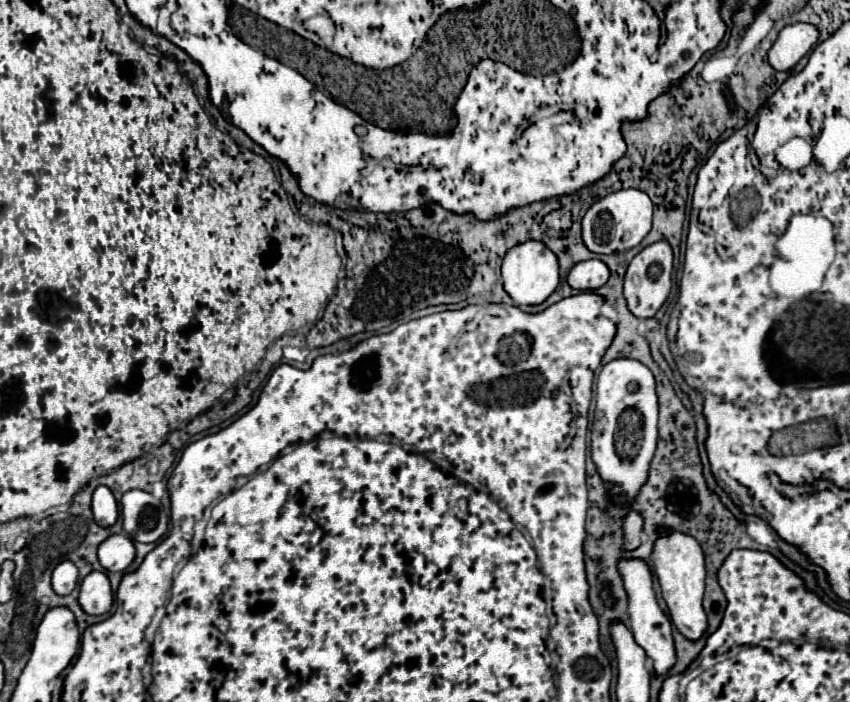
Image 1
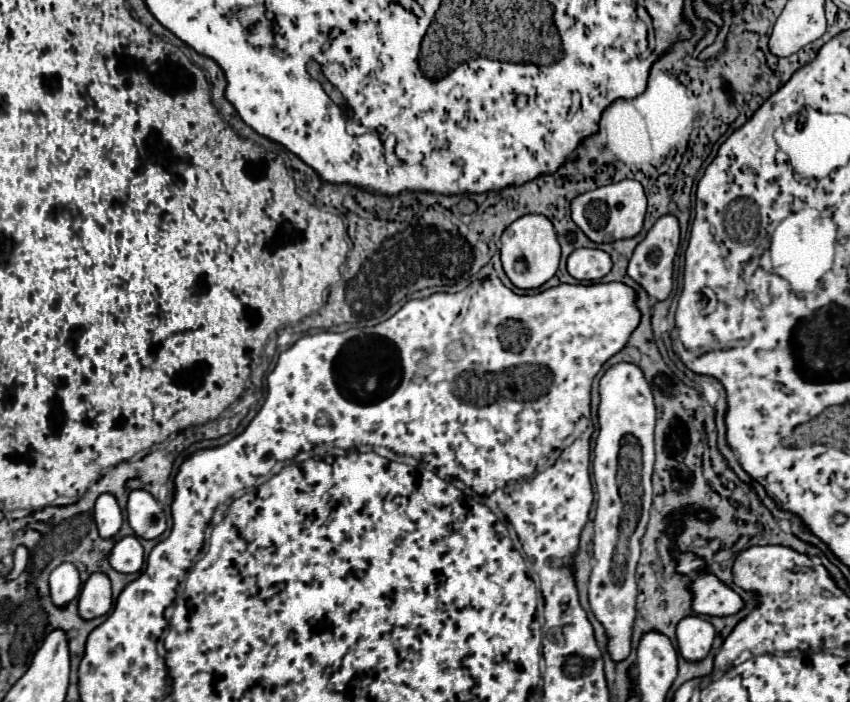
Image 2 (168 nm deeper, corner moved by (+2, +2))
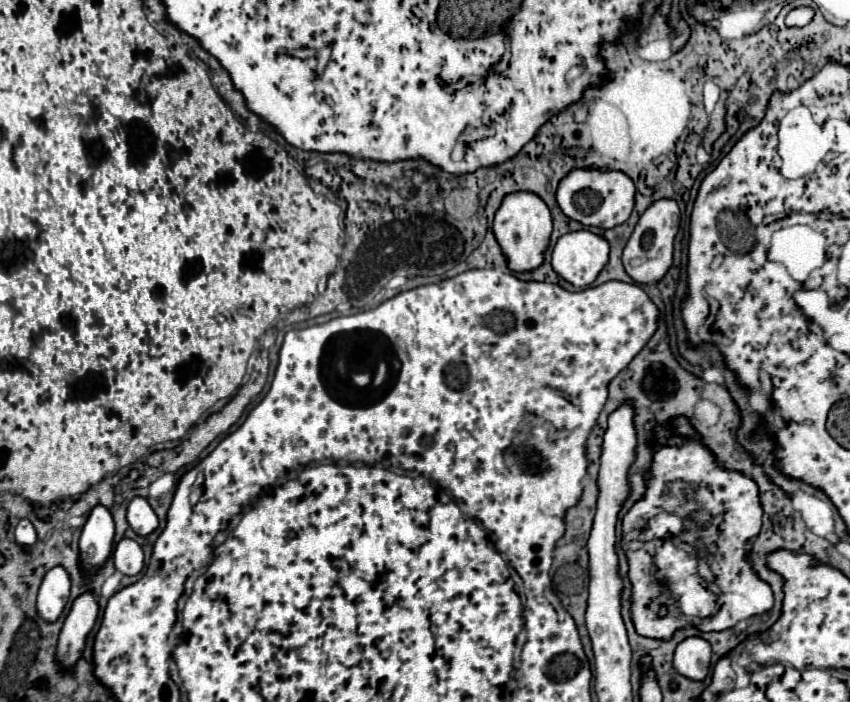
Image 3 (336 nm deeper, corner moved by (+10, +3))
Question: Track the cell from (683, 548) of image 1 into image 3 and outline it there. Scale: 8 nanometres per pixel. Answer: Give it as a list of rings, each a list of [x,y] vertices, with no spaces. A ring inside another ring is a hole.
[[[686,637],[674,651],[674,667],[680,675],[702,681],[710,667],[710,643],[702,637]]]

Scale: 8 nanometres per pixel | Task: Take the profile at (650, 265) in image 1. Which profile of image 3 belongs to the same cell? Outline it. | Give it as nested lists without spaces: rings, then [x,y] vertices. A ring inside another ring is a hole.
[[[662,199],[652,203],[640,221],[636,223],[634,233],[630,235],[626,247],[624,247],[624,269],[626,273],[640,285],[652,285],[664,279],[666,271],[672,265],[672,251],[674,251],[674,237],[678,231],[678,221],[680,221],[680,209],[676,201],[672,199]]]

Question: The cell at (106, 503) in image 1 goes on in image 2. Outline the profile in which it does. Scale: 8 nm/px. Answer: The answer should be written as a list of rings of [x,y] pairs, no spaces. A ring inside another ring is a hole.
[[[102,494],[96,500],[94,522],[98,526],[98,534],[102,538],[114,538],[122,526],[122,512],[112,494]]]

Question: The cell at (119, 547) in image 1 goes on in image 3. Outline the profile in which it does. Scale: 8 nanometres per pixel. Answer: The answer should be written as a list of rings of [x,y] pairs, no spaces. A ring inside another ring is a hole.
[[[122,539],[114,553],[114,565],[116,565],[116,571],[124,573],[124,575],[138,575],[144,567],[144,555],[142,555],[142,549],[136,541],[132,539]]]

